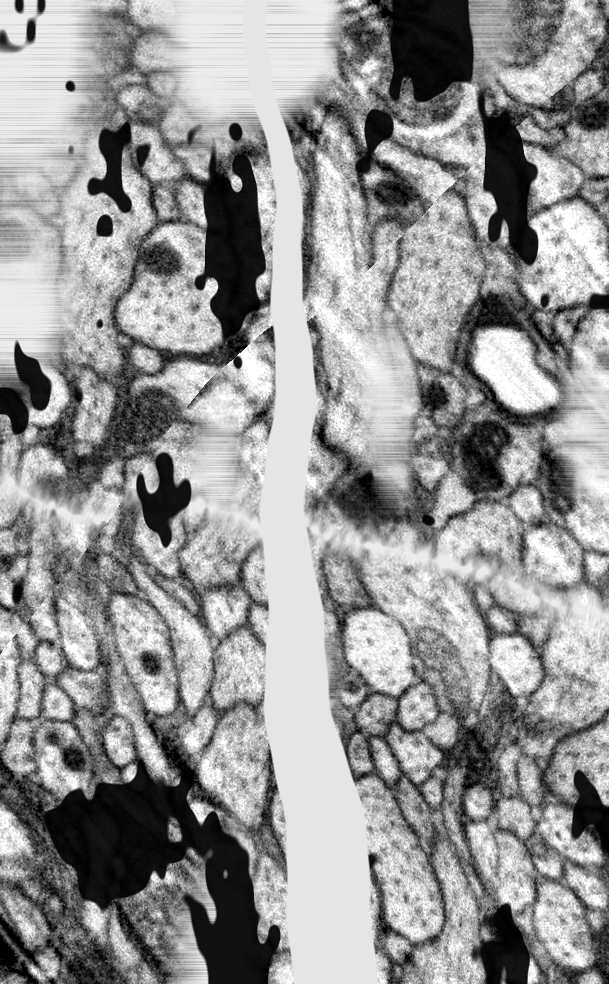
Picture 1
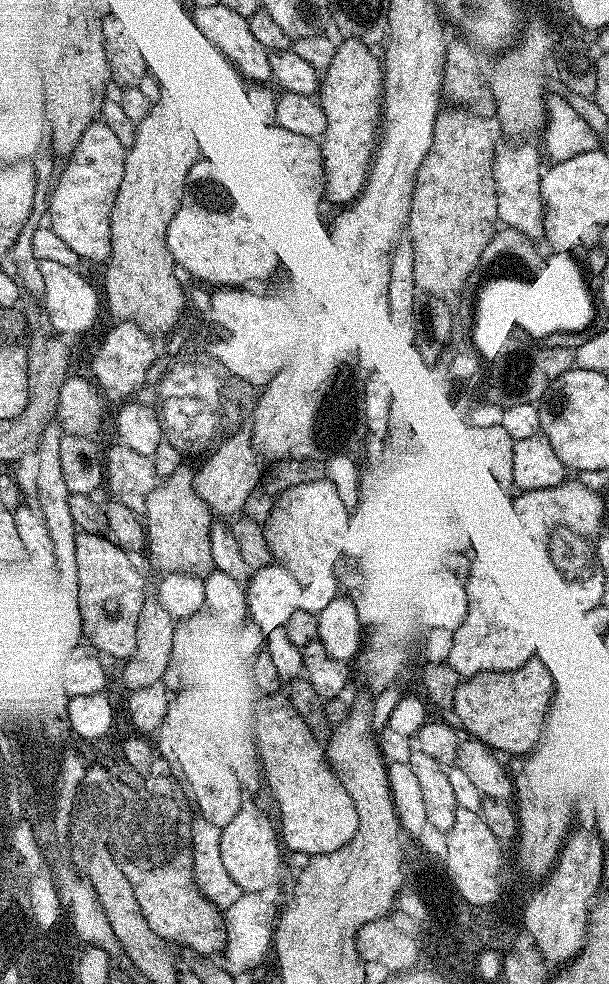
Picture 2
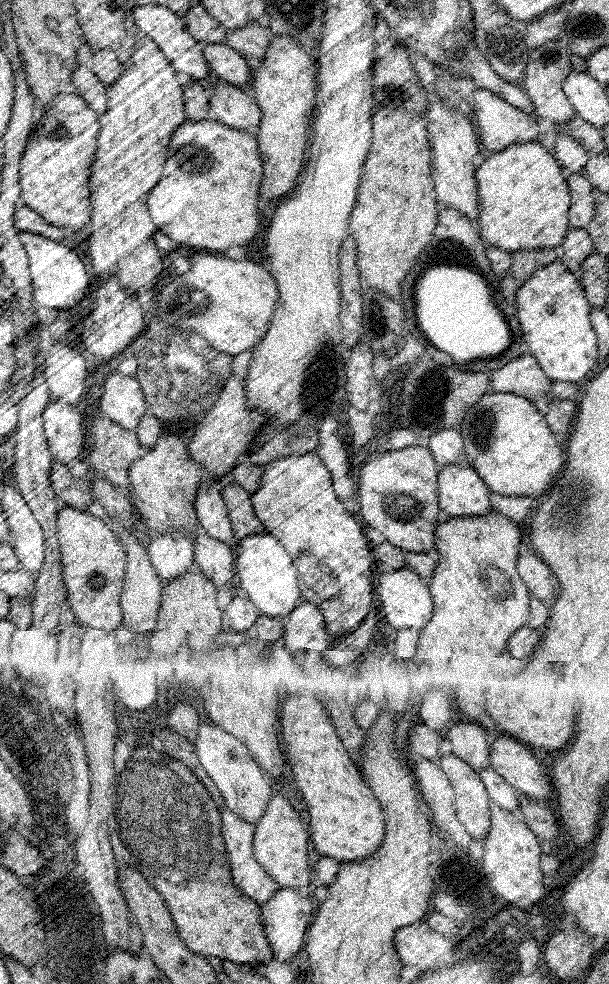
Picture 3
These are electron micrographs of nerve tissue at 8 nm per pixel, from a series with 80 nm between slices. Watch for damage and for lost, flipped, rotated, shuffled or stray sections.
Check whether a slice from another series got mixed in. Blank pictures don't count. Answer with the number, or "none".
none

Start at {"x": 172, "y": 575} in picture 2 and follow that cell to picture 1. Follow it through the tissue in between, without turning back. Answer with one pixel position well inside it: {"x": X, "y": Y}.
{"x": 228, "y": 608}

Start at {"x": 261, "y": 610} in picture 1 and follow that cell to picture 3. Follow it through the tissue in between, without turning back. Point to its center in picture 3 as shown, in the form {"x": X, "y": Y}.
{"x": 213, "y": 558}

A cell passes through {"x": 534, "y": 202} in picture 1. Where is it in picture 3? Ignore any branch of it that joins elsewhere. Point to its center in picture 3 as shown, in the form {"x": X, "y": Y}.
{"x": 501, "y": 126}

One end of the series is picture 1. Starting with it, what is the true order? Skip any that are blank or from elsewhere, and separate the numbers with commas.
1, 3, 2

